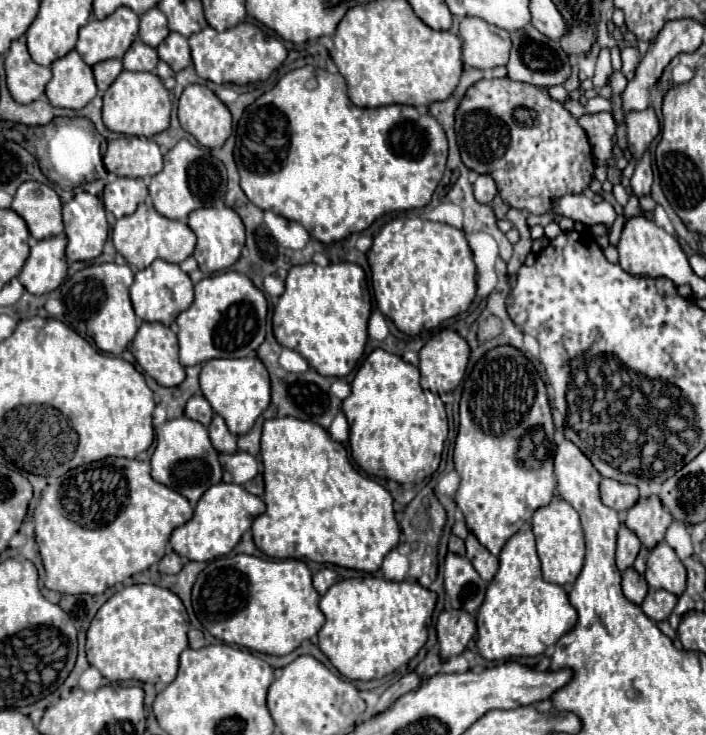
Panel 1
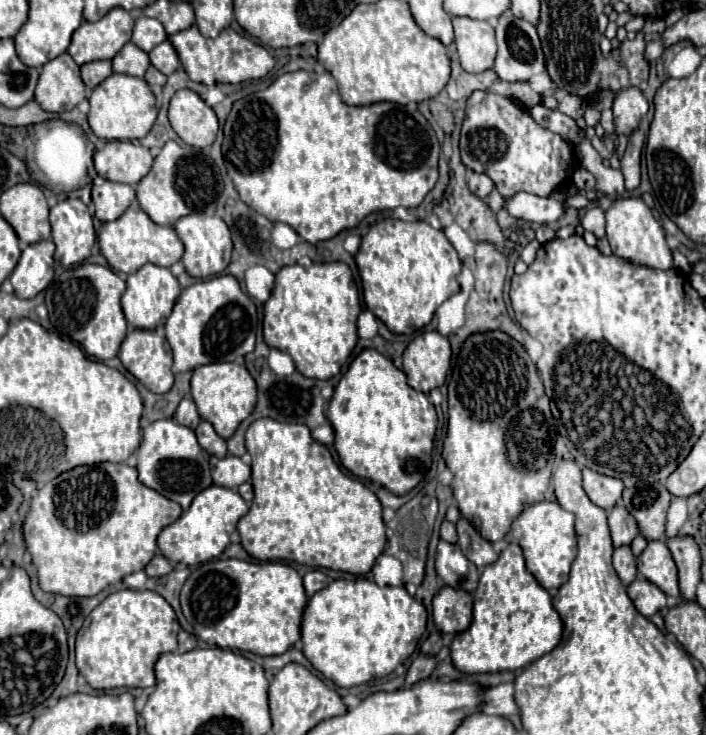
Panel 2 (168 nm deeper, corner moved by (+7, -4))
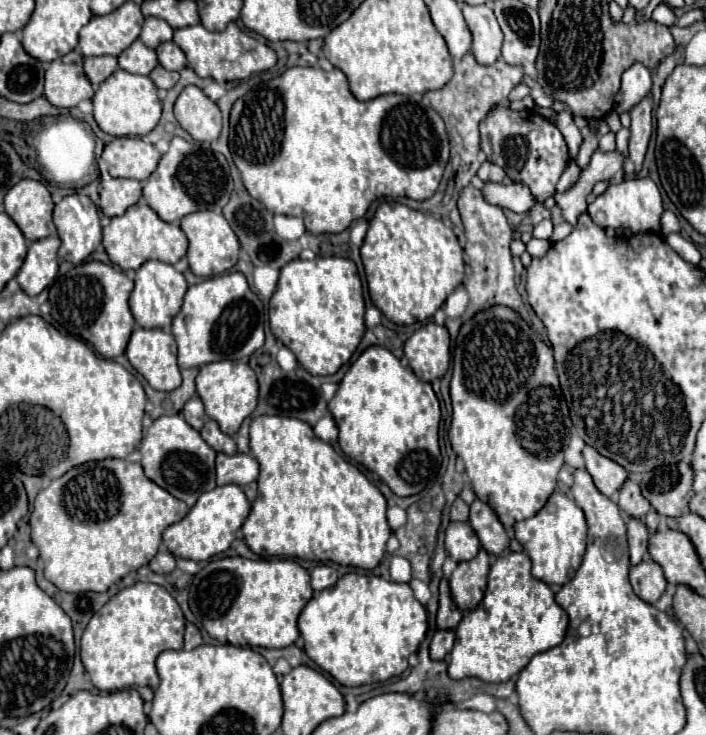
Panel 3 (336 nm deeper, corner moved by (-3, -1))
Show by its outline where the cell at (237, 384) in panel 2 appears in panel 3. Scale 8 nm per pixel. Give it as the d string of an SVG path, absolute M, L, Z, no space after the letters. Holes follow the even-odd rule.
M218 361L200 367L200 373L196 377L196 391L204 401L208 417L214 419L222 427L222 431L226 431L226 435L234 435L258 403L256 375L252 367L242 361Z

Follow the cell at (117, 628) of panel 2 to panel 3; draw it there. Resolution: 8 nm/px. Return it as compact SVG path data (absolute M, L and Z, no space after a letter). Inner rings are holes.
M134 583L116 593L88 623L80 643L82 663L100 691L118 691L126 687L158 687L156 657L164 649L182 649L184 615L176 599L160 585Z

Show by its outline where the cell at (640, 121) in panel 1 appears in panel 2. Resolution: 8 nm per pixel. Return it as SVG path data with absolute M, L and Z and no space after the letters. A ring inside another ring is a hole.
M630 86L616 92L612 112L614 112L616 132L630 134L632 130L638 128L640 118L648 112L648 102L638 86Z

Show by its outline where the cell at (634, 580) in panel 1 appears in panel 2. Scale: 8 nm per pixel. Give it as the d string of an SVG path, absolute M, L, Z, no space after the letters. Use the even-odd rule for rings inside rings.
M618 546L614 550L614 568L624 586L636 578L636 556L632 554L630 546Z

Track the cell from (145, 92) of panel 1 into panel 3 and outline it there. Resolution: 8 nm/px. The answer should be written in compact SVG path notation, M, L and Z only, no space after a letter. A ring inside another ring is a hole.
M124 69L114 71L114 75L100 83L100 89L92 97L92 103L98 127L114 137L144 137L158 125L162 113L158 87L154 87L154 81L146 75L134 75Z

